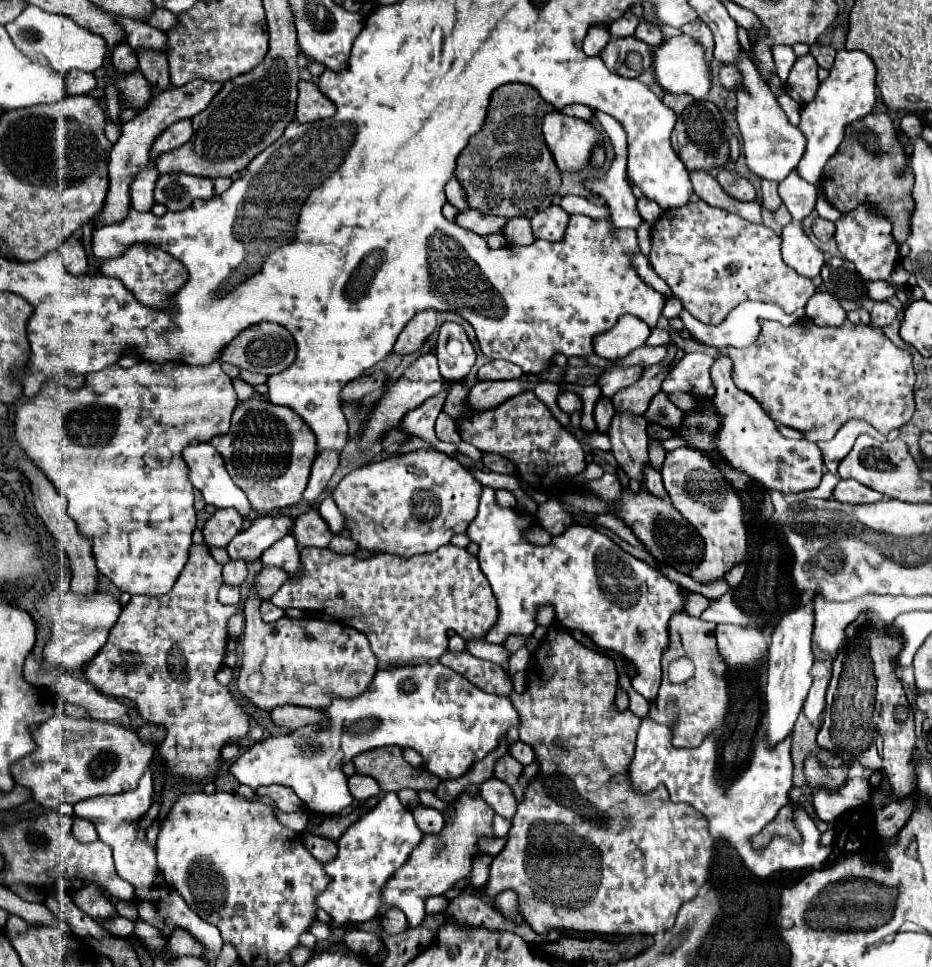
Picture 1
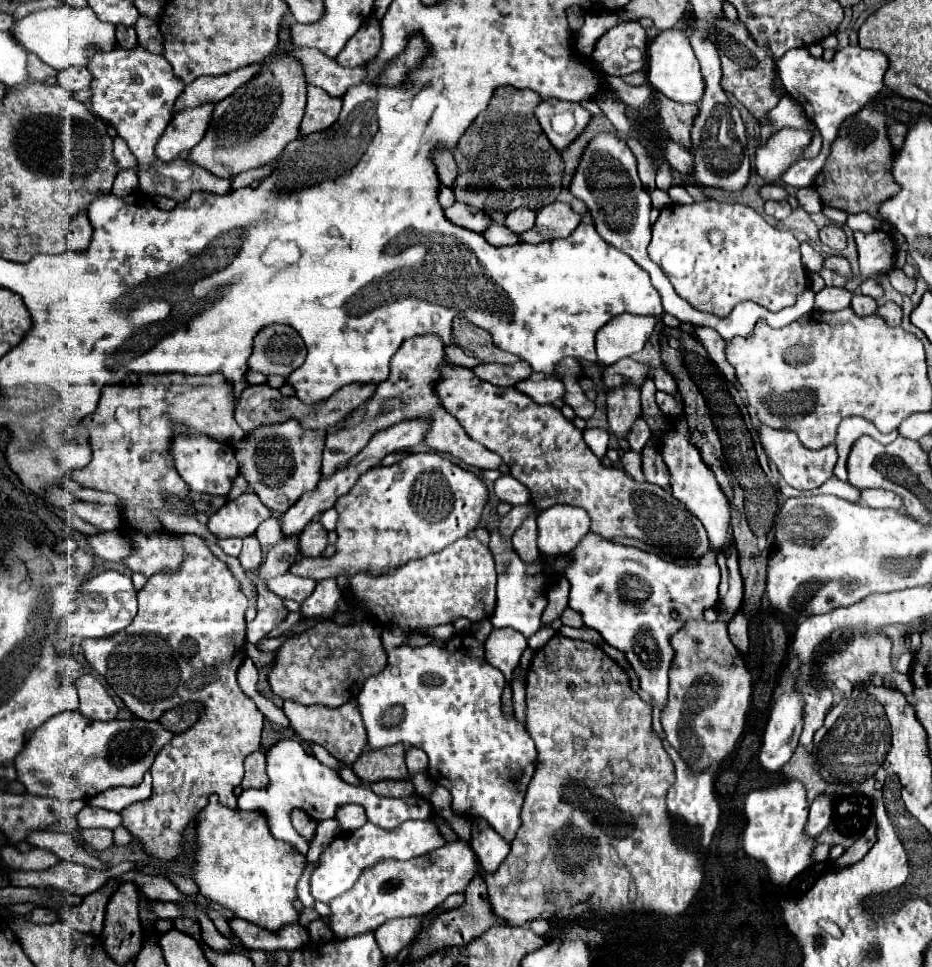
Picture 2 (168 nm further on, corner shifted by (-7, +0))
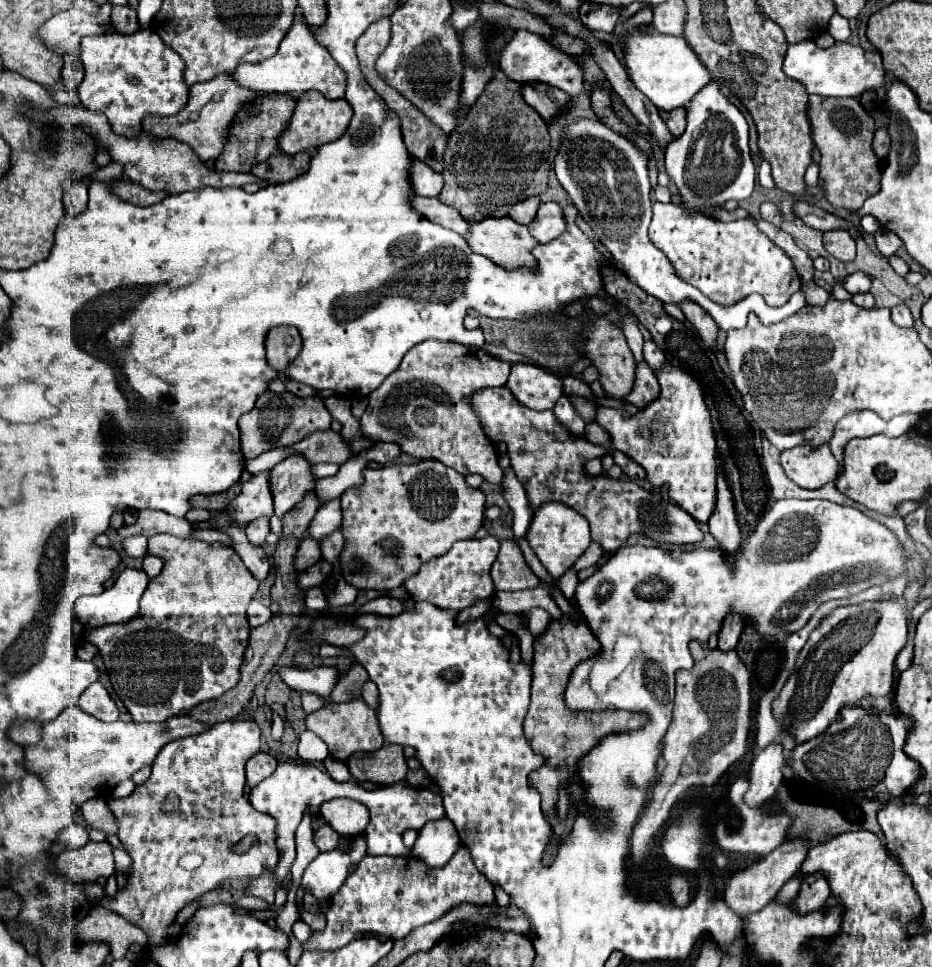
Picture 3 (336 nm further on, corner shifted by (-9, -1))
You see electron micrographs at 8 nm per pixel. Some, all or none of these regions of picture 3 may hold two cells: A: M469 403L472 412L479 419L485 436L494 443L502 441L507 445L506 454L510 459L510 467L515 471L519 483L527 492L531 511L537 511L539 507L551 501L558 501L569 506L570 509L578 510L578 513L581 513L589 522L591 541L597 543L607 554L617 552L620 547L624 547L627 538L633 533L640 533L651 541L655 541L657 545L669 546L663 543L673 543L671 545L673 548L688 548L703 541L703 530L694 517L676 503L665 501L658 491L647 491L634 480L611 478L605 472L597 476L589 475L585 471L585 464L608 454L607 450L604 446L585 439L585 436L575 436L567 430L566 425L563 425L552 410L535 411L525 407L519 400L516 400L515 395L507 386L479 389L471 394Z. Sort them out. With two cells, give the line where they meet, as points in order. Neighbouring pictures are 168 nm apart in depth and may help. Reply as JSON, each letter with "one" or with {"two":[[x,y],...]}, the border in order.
{"A":"one"}

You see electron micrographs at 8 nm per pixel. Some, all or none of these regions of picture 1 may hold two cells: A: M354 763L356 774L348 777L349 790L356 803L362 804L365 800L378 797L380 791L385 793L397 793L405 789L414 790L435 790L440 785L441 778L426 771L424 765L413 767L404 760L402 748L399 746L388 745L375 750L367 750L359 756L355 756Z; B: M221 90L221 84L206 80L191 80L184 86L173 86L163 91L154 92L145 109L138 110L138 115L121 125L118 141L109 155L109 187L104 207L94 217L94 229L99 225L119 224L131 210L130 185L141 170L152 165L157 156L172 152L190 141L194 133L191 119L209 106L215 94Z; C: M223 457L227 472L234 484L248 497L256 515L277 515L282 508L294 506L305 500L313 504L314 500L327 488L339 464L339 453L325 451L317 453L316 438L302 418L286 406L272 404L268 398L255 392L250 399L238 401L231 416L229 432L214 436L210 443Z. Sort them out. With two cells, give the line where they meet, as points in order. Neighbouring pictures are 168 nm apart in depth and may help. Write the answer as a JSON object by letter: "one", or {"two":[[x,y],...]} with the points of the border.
{"A":{"two":[[357,773],[371,775],[381,789]]},"B":{"two":[[190,119],[186,118],[175,121],[153,142],[149,149],[149,159],[151,162]]},"C":{"two":[[317,453],[311,463],[306,485],[301,493],[301,499]]}}

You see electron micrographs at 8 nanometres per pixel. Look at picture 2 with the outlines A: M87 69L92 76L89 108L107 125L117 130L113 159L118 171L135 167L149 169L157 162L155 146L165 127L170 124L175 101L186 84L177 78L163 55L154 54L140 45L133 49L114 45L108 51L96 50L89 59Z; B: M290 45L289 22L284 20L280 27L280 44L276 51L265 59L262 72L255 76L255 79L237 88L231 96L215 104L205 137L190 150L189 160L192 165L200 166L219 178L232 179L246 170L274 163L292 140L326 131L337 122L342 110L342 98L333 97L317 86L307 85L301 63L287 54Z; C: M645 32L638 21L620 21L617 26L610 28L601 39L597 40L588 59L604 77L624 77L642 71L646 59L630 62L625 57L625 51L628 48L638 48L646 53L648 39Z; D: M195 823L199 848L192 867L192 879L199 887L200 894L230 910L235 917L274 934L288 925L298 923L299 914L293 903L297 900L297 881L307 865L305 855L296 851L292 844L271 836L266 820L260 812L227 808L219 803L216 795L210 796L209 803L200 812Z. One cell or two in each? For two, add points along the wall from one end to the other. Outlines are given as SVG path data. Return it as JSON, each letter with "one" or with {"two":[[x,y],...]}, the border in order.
{"A":{"two":[[117,135],[125,142],[134,155],[138,166]]},"B":{"two":[[308,85],[305,92],[305,107],[299,125],[300,135]]},"C":"one","D":"one"}

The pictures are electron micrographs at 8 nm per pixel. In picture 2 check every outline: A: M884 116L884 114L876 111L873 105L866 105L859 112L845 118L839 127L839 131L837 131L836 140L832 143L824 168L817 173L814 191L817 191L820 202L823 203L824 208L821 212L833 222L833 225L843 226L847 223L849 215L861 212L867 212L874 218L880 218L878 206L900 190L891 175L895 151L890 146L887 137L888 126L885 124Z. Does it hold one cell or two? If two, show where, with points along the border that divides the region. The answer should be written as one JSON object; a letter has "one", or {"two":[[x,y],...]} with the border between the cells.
{"A":{"two":[[824,207],[826,205],[840,207],[849,214]]}}

